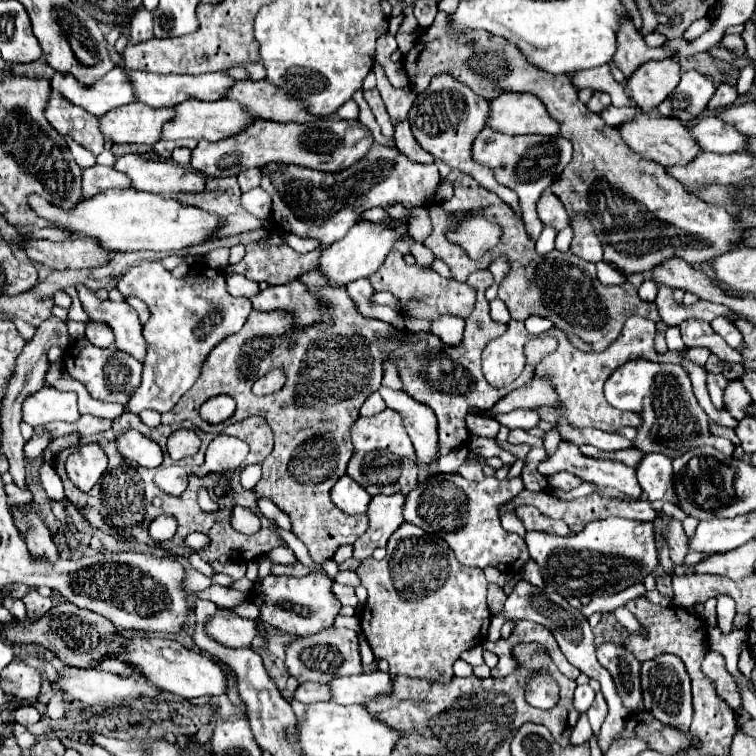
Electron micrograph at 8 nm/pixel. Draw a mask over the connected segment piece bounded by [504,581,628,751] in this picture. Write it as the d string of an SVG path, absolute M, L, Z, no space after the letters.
M518 581L518 583L516 583L516 587L512 589L512 593L510 593L508 599L506 599L504 615L506 615L508 619L528 619L528 621L540 623L540 625L544 625L546 629L550 629L550 633L556 637L556 641L558 641L562 653L566 655L566 659L568 659L574 667L578 667L582 673L586 673L590 679L596 679L596 681L600 683L602 693L604 693L606 703L608 703L608 709L610 709L610 711L608 711L608 717L606 717L606 721L602 723L602 729L600 729L600 733L598 733L600 747L602 747L602 751L606 751L606 745L610 745L610 741L614 741L616 735L622 731L622 725L626 723L628 713L626 713L626 709L622 707L622 701L620 701L620 697L618 697L618 693L616 693L616 689L614 689L614 681L612 681L610 673L608 673L608 671L598 663L598 659L596 659L594 635L592 635L592 629L590 629L586 617L584 617L578 609L570 607L570 603L568 603L562 595L552 593L552 591L546 591L546 589L540 589L540 587L532 585L532 583L528 583L528 581Z

